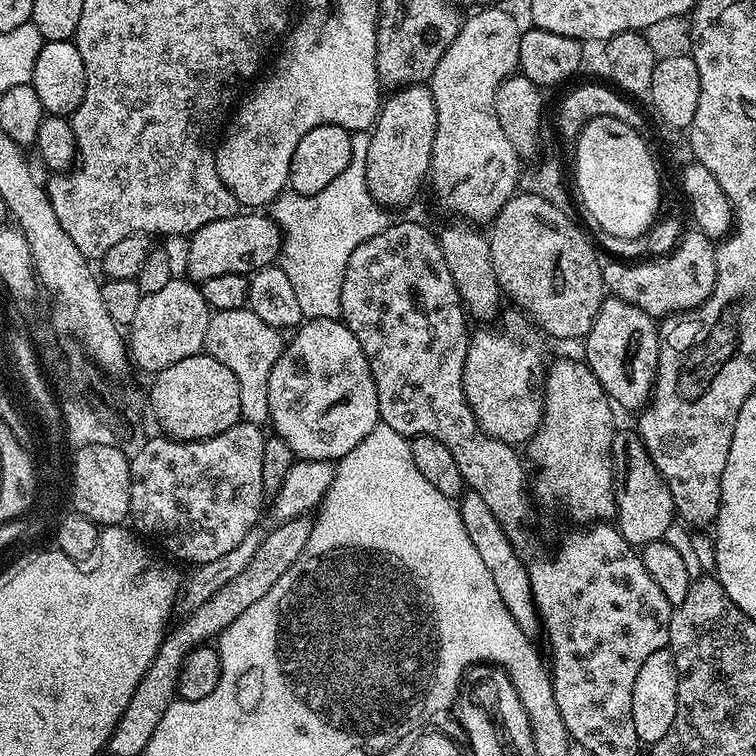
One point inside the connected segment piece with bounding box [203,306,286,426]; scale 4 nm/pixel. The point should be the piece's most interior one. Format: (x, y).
(239, 339)

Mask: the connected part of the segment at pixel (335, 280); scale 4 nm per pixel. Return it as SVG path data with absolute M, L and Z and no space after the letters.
M353 135L352 161L342 174L338 174L338 178L334 178L334 182L330 182L330 186L326 186L326 190L318 190L318 194L309 196L285 190L270 205L272 221L280 228L282 237L278 266L284 271L286 278L290 278L290 286L294 286L294 294L298 297L298 306L308 320L337 319L340 316L342 278L350 254L354 254L354 250L362 246L362 242L374 238L374 234L382 234L382 230L390 223L389 213L381 208L366 186L364 155L367 149L365 137Z

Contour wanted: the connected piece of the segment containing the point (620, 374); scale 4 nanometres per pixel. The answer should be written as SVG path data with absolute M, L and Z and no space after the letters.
M609 295L600 304L594 326L583 337L584 356L594 378L604 387L613 405L640 410L647 405L656 383L656 363L660 357L658 324L636 306Z

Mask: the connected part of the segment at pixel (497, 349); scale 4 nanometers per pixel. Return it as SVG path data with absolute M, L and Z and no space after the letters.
M511 311L504 316L504 329L501 332L491 332L488 326L480 326L477 332L475 329L471 333L462 386L479 431L495 440L524 446L536 432L542 415L537 388L538 377L546 368L545 341L536 325L529 322L523 312Z

